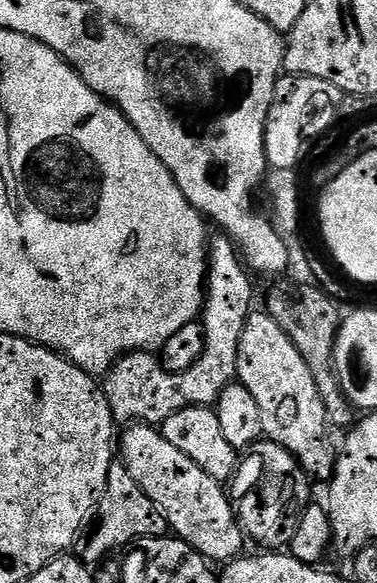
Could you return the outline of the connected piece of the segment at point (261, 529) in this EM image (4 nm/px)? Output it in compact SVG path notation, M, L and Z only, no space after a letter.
M261 439L237 464L236 476L230 482L230 500L245 538L265 545L265 550L280 551L291 546L300 514L310 504L310 478L290 451L278 443Z

